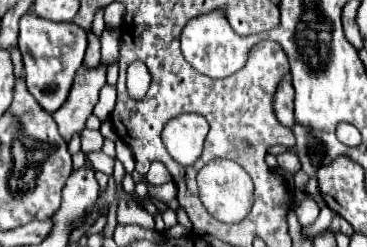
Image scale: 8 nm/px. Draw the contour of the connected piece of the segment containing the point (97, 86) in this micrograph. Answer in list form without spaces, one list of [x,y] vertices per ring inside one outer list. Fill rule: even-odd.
[[[98,63],[96,67],[82,65],[76,71],[74,85],[66,103],[52,115],[66,141],[70,141],[74,133],[82,133],[84,123],[92,115],[92,109],[98,103],[98,93],[104,85],[106,85],[106,63]]]

